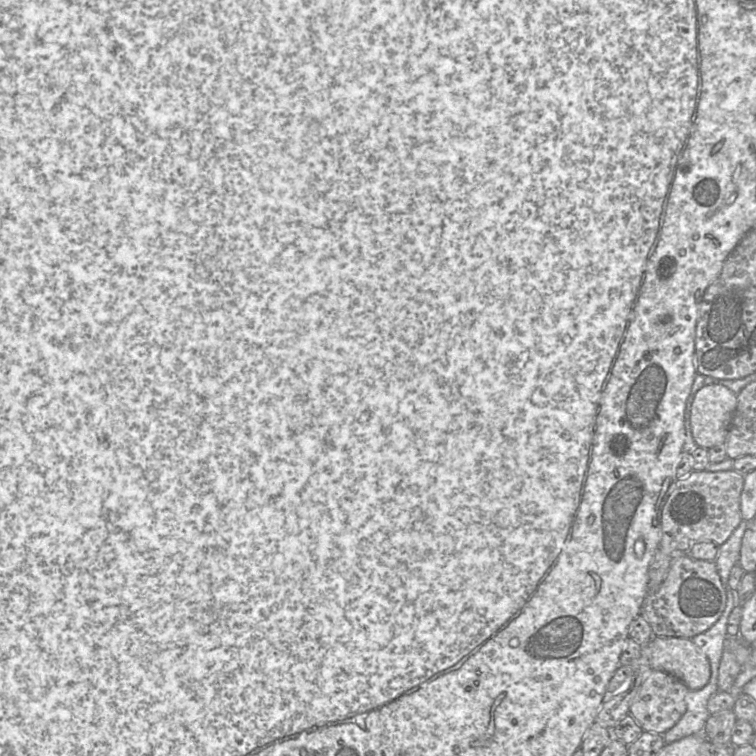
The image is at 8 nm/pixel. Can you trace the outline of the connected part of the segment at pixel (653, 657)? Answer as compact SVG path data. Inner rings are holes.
M654 637L649 643L649 664L653 670L673 675L690 690L702 689L710 680L709 661L691 639Z

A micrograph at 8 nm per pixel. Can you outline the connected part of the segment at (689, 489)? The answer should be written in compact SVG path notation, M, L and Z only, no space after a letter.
M692 471L685 477L675 479L670 485L661 507L660 524L662 538L658 551L672 554L675 558L678 555L686 554L697 543L712 542L720 546L726 542L743 521L740 512L743 485L744 475L735 471Z

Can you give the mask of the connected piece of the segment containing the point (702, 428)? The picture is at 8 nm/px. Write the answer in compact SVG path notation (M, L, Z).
M720 384L705 385L695 394L690 427L699 447L724 444L736 406L737 395Z

